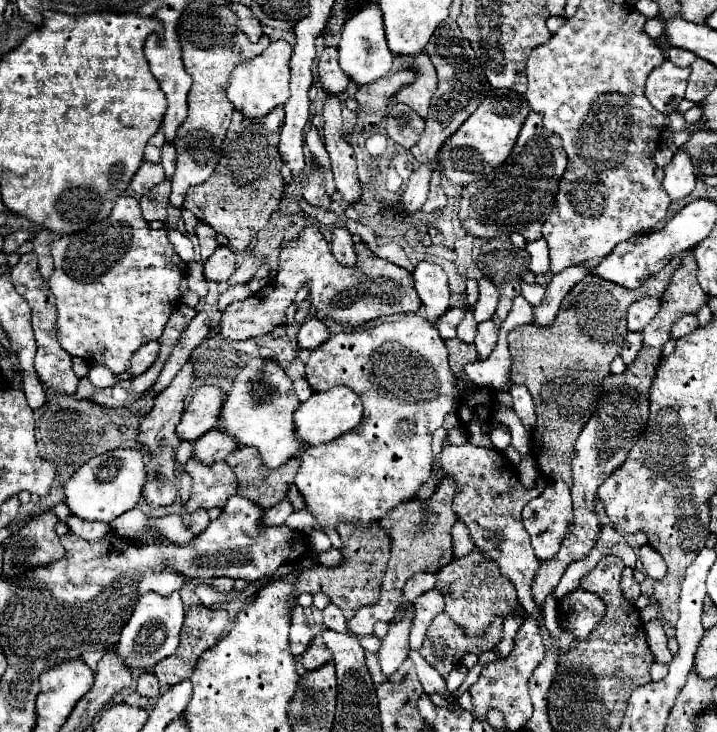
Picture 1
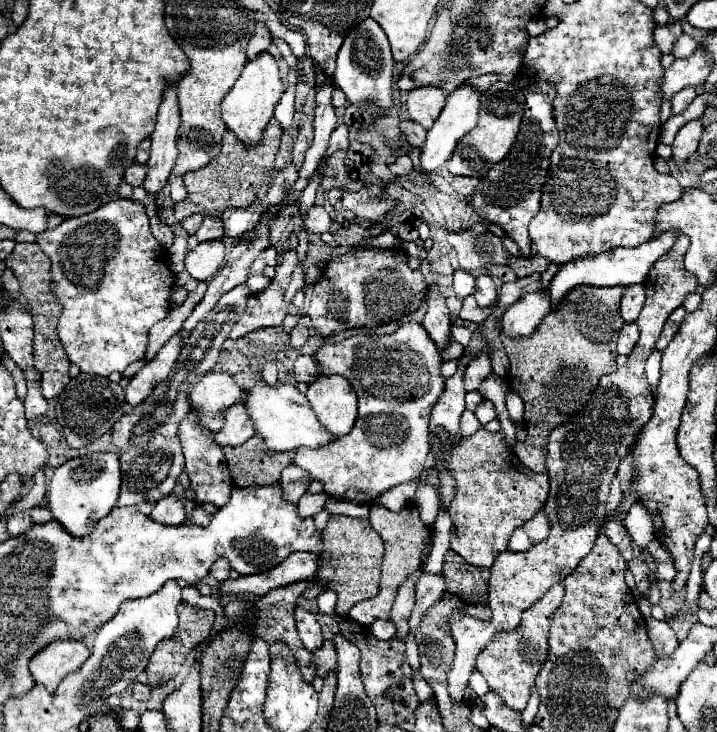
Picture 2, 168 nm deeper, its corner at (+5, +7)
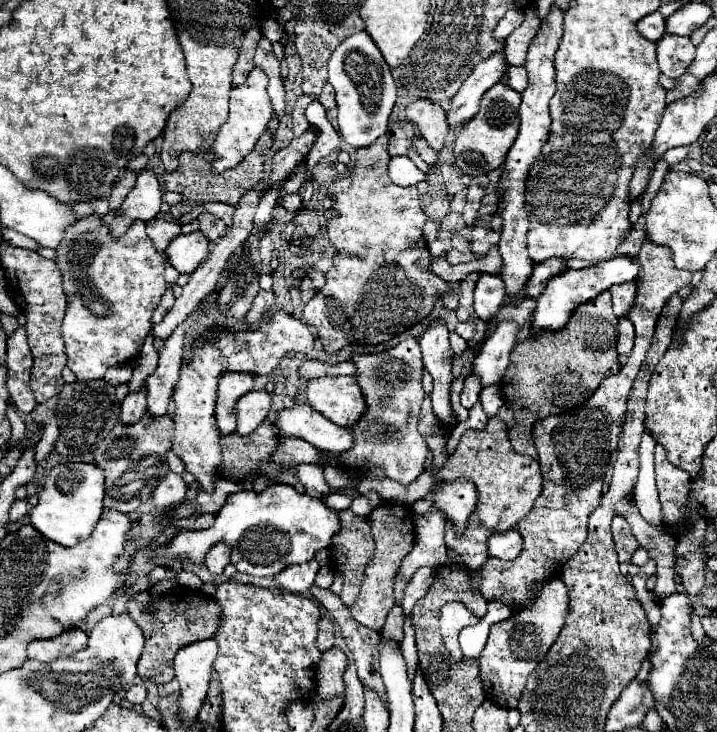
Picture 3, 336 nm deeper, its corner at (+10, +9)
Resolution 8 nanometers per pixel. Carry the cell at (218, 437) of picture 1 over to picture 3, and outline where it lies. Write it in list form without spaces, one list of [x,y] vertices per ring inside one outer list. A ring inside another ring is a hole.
[[[250,391],[244,397],[240,397],[236,405],[236,419],[238,427],[236,433],[248,435],[252,433],[272,409],[272,395],[268,391]]]

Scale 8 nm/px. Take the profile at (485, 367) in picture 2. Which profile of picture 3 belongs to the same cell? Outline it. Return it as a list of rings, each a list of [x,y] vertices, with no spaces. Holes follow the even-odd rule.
[[[468,377],[466,383],[464,383],[464,389],[462,389],[462,395],[460,395],[460,403],[464,409],[472,409],[474,403],[478,401],[478,395],[480,395],[480,385],[476,385],[476,377]]]

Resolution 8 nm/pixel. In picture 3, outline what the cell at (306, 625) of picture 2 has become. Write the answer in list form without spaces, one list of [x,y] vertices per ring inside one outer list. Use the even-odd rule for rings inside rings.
[[[328,617],[320,619],[316,643],[318,643],[318,649],[320,649],[320,651],[328,651],[328,649],[332,649],[332,647],[336,645],[336,633],[334,633],[334,623],[332,623],[332,619],[328,619]]]

